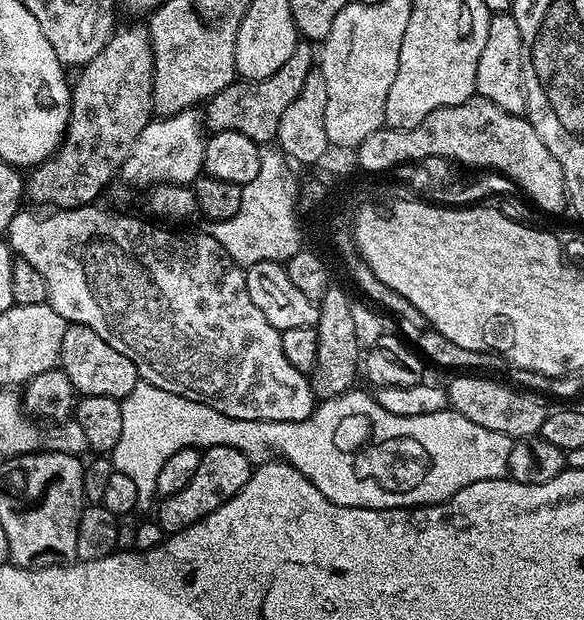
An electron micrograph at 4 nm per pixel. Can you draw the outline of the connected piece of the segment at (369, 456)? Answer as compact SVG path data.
M140 381L120 405L122 433L118 437L118 445L114 445L110 452L112 465L115 471L126 473L126 477L134 481L140 505L157 498L158 473L166 457L187 447L207 449L226 445L230 449L238 449L256 465L271 460L273 456L279 457L305 475L314 489L322 493L322 497L334 501L334 505L339 507L427 507L448 502L454 493L458 493L458 489L466 489L466 485L474 485L474 481L507 476L510 449L514 442L509 435L494 433L494 429L482 429L482 425L474 425L474 421L451 409L426 413L422 417L398 417L394 413L386 413L386 409L382 409L371 394L356 390L349 389L343 395L323 400L312 415L302 421L246 421L226 417L226 413L218 413L218 409L210 405L190 401L178 393Z

